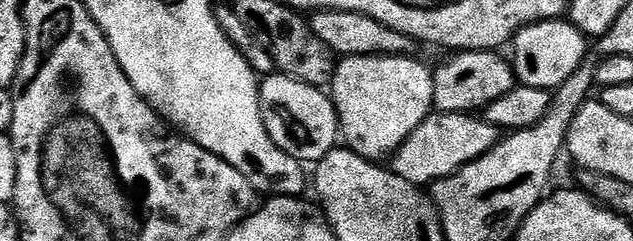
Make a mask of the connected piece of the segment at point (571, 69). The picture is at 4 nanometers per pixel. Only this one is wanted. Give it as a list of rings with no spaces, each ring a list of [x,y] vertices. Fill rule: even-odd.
[[[554,19],[540,21],[519,30],[511,42],[512,49],[513,69],[520,84],[556,91],[563,83],[567,83],[567,79],[571,79],[571,75],[575,75],[575,71],[579,71],[579,67],[590,52],[591,45],[585,34],[581,33],[579,27],[575,27],[572,21]]]

